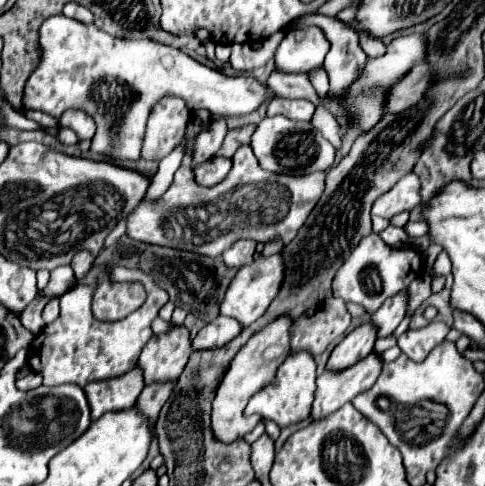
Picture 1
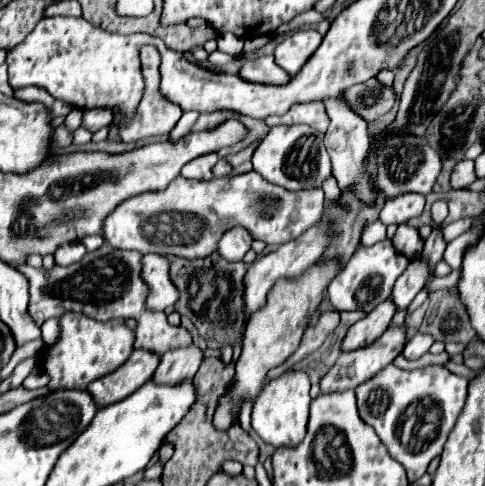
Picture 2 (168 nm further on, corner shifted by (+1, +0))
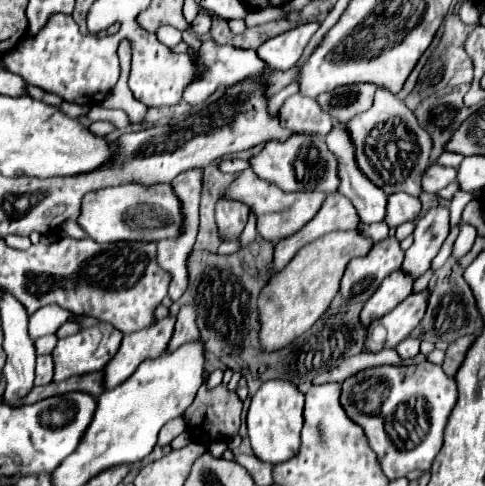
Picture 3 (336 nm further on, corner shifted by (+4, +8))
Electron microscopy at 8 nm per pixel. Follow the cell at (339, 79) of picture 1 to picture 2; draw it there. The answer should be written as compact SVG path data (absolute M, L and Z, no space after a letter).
M341 92L339 96L323 100L323 104L325 104L327 116L331 120L329 130L325 132L325 146L327 146L327 152L331 156L333 176L337 178L339 188L341 190L345 190L345 188L355 190L363 202L373 202L375 192L365 176L365 152L369 150L369 124L353 108L349 108L345 92Z

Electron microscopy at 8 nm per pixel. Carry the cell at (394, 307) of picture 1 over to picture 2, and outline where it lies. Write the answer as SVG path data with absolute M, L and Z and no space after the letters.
M417 258L409 264L405 276L401 276L393 286L391 300L397 306L397 312L405 310L413 302L413 298L421 292L425 282L427 282L427 264L421 258Z

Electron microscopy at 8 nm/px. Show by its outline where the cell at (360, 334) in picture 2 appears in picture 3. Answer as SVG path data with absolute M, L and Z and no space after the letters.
M396 270L380 284L380 288L368 298L362 310L362 324L370 324L372 320L392 312L406 296L412 294L414 278L404 270Z

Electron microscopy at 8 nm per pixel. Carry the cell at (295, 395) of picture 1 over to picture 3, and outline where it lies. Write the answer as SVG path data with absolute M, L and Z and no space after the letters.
M268 380L260 386L260 390L252 398L246 418L250 446L258 460L276 466L298 454L300 430L302 430L302 406L304 406L304 394L300 394L298 388L292 386L288 380L280 382Z

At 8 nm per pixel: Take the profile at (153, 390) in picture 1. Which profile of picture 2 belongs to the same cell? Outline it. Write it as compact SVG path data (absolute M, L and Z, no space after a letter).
M195 346L165 352L165 356L161 356L161 362L151 380L157 384L167 384L167 386L191 380L197 372L201 360L203 360L203 352Z

